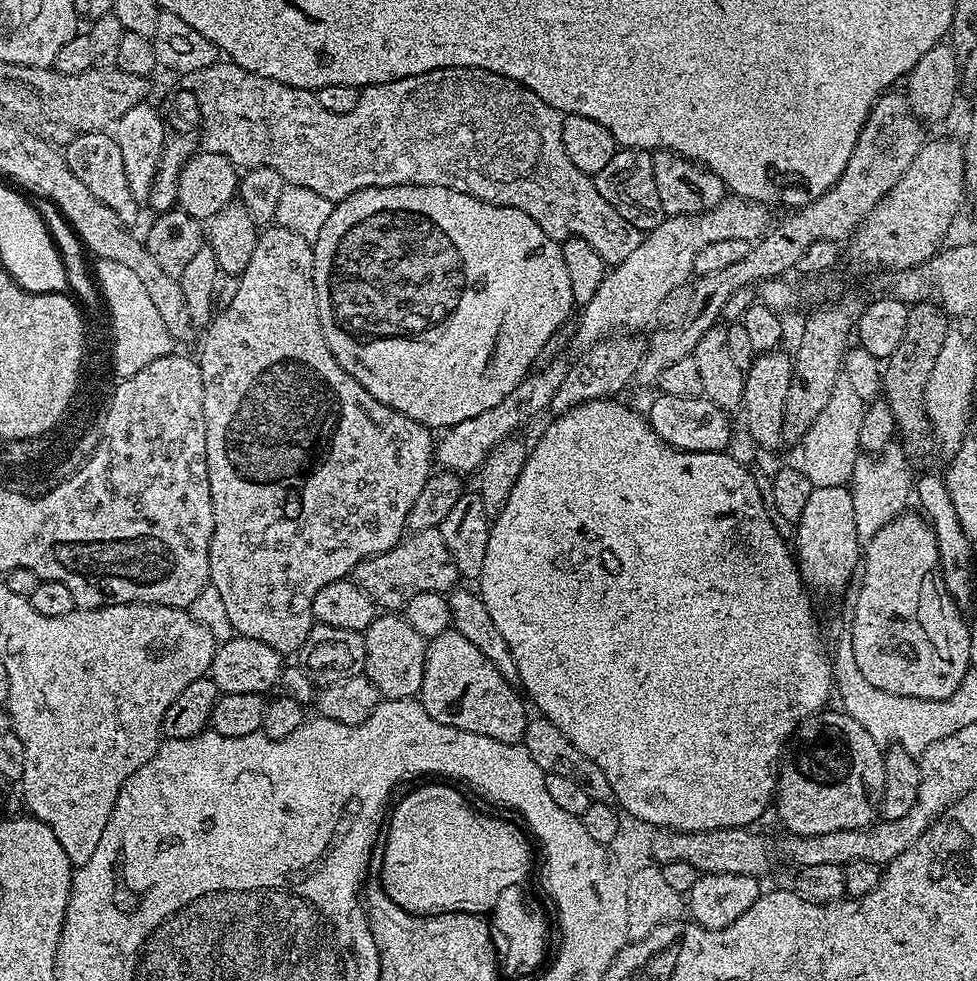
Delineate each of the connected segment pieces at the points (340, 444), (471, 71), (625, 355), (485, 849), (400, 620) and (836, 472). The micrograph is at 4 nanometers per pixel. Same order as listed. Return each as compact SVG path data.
M268 226L257 235L250 266L235 281L236 293L228 300L224 312L217 311L207 325L204 349L198 355L202 374L202 410L206 422L206 462L210 474L210 502L214 506L214 530L210 538L210 584L222 594L233 633L266 642L282 654L299 653L306 634L314 623L312 607L322 586L351 577L360 561L390 550L405 533L410 506L414 506L422 486L434 471L434 436L423 424L406 418L390 406L378 402L334 358L322 334L322 322L314 290L314 254L312 244L302 234L279 226Z
M217 62L197 72L189 72L181 80L184 81L181 82L180 89L173 94L172 101L168 104L168 112L166 108L167 123L171 127L173 124L176 127L173 129L180 134L200 132L200 140L204 143L202 144L203 151L224 155L232 164L236 165L237 169L272 167L280 172L285 185L306 186L310 190L316 191L317 194L322 194L322 198L333 202L345 200L350 194L361 192L367 188L385 188L399 184L446 186L450 190L470 194L482 202L490 202L498 206L522 210L522 214L530 214L530 218L534 218L534 222L538 222L538 226L542 226L542 230L551 240L563 242L570 236L584 238L608 266L621 264L626 258L630 258L630 254L634 254L634 250L638 250L640 245L642 233L634 226L630 226L630 222L626 222L626 218L622 218L622 214L618 214L618 210L614 210L614 206L610 206L606 202L606 198L602 198L602 194L598 194L593 177L587 176L585 172L578 170L578 166L574 166L574 162L570 162L570 158L562 146L561 113L557 112L555 108L551 108L546 102L542 102L542 98L538 98L538 94L534 94L526 86L497 72L487 72L481 68L439 68L430 70L426 74L414 74L406 78L391 80L385 84L369 84L361 91L358 106L354 106L354 110L350 110L350 114L334 114L330 110L326 110L322 106L322 102L318 102L315 91L307 88L291 88L282 82L262 78L250 70L242 70L242 66L231 62Z
M616 334L598 343L585 347L576 361L571 361L566 378L562 378L562 386L552 399L551 411L556 414L569 412L579 404L591 400L606 400L619 397L620 391L633 381L636 370L642 362L645 341L632 334Z
M432 783L436 784L424 784L406 793L397 802L392 817L390 812L386 820L388 837L385 840L383 837L378 862L371 865L366 883L378 886L388 902L412 920L430 920L446 914L464 916L470 910L491 909L500 904L500 898L506 894L506 884L516 882L527 889L534 880L531 876L534 837L520 814L495 802L485 802L480 798L471 800L463 792L465 789L455 783Z
M378 614L363 631L366 662L363 675L374 682L384 700L410 700L420 695L422 674L426 670L426 637L400 614Z
M840 378L836 381L836 385L830 394L830 400L826 402L826 406L822 406L818 418L808 427L807 434L802 438L802 445L804 444L802 467L804 473L810 478L813 488L821 488L822 486L843 488L851 481L856 460L862 454L860 443L858 442L858 434L862 431L862 418L864 417L865 407L866 404L862 399L858 398L857 393L850 386L850 382L845 380L845 378Z

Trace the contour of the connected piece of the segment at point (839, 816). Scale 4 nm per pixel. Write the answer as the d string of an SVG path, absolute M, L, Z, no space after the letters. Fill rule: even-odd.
M837 710L837 712L828 711L821 711L817 715L808 717L807 720L801 723L796 735L792 737L780 761L780 771L776 777L774 812L776 808L781 822L792 831L791 835L793 837L834 834L834 830L870 828L877 819L880 810L880 799L882 798L882 790L884 789L884 752L882 751L881 745L876 744L874 738L870 738L870 734L866 734L866 730L862 730L862 726L858 726L858 722L854 722L854 718L850 718L847 712L843 710Z

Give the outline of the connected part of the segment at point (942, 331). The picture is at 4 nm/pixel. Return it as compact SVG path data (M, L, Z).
M921 302L908 309L906 330L902 330L902 338L883 365L882 399L894 410L894 422L902 451L909 461L924 460L932 452L934 433L932 423L928 420L928 411L924 401L924 391L930 382L930 374L934 374L934 362L938 362L938 350L942 350L942 342L950 331L949 317L940 311L939 304Z

